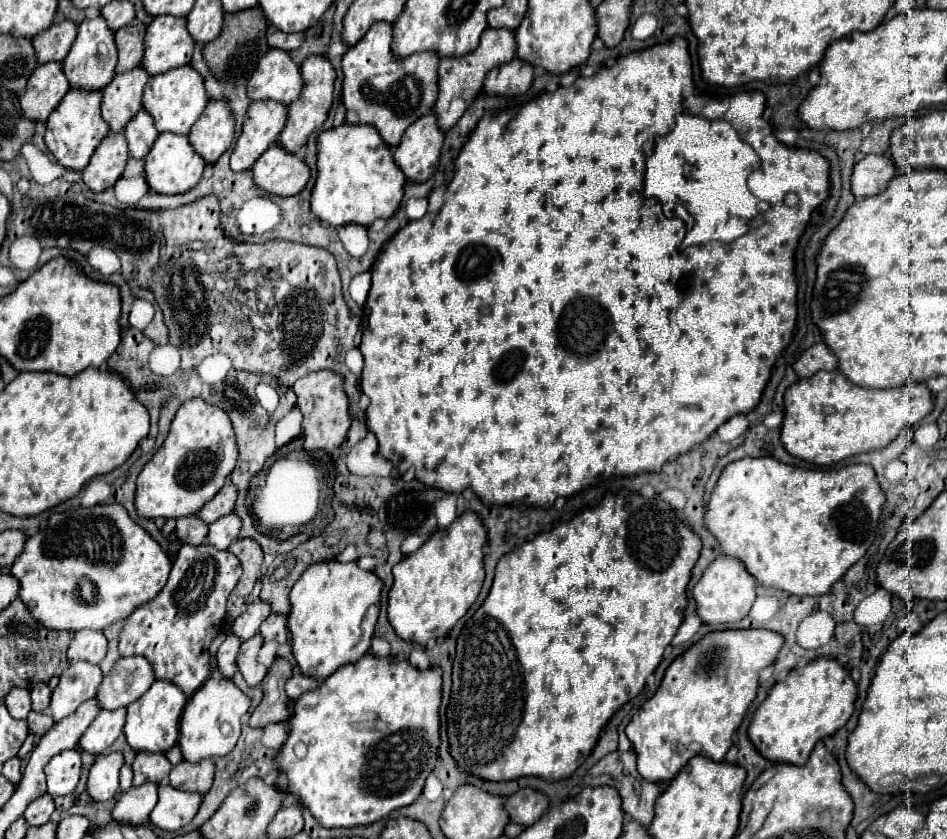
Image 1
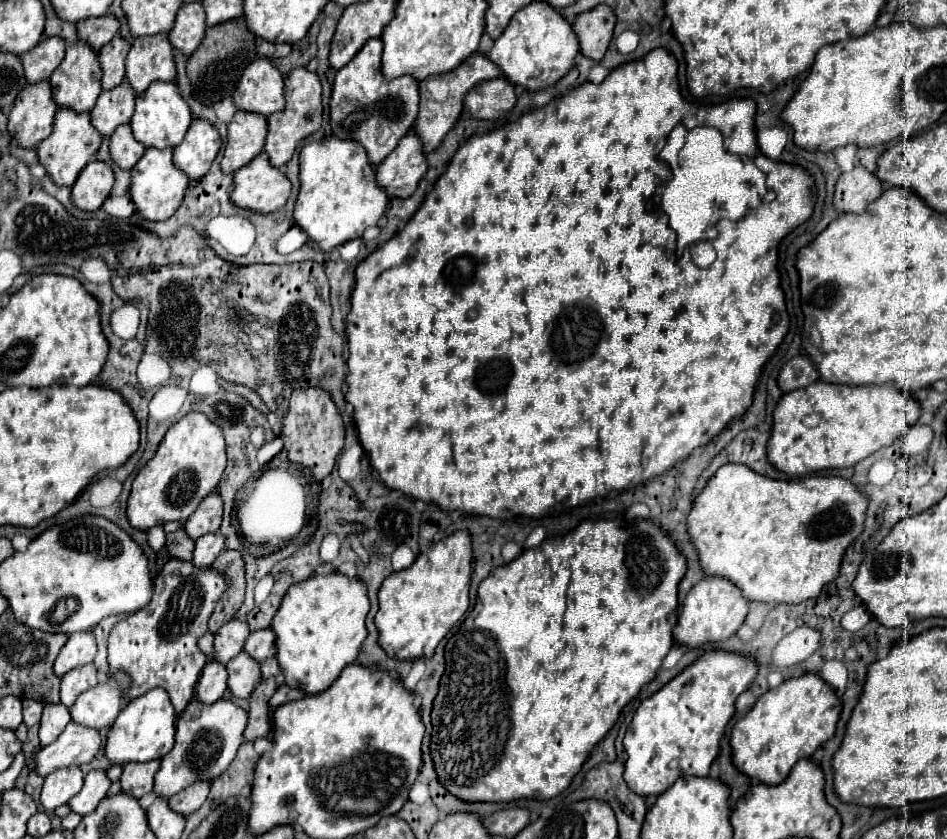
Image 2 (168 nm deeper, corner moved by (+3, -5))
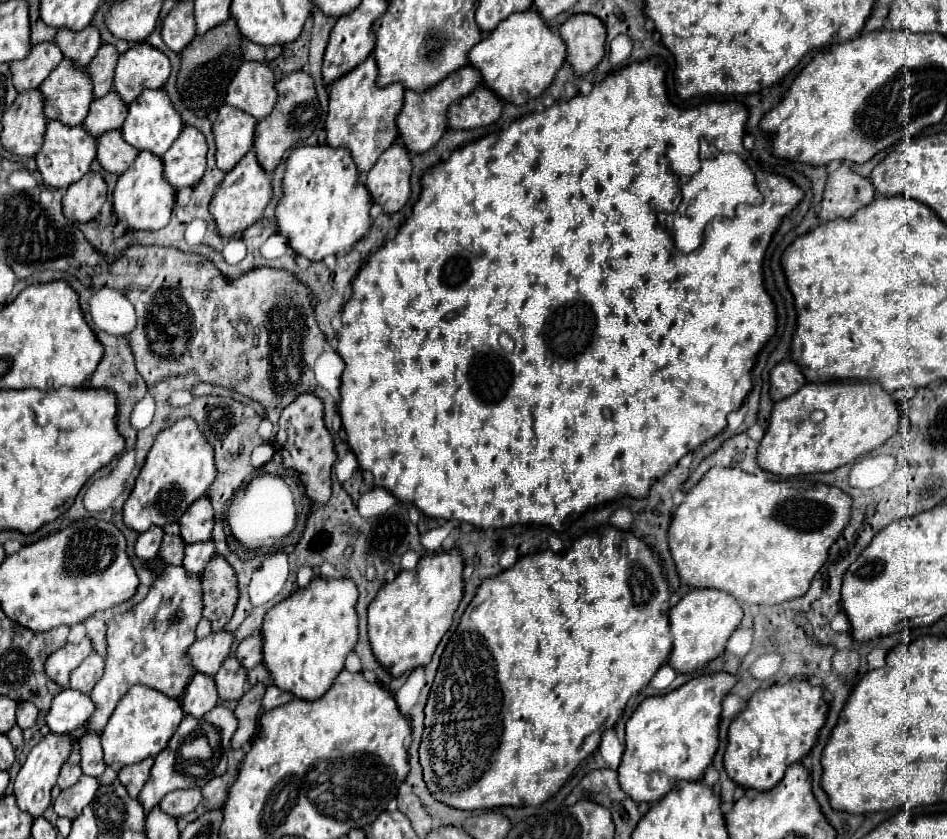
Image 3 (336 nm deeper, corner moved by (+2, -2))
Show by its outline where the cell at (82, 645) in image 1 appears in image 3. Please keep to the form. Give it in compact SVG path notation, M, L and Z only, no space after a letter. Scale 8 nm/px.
M83 638L79 644L65 644L47 658L45 672L55 684L67 688L71 670L79 666L91 652L93 652L93 644L89 638Z

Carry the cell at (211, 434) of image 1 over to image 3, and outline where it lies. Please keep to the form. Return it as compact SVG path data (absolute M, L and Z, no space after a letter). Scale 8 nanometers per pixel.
M183 418L171 428L157 434L145 464L135 478L133 490L123 504L123 522L135 532L145 532L151 526L165 526L177 522L179 516L201 498L215 480L213 448L201 436L195 420Z

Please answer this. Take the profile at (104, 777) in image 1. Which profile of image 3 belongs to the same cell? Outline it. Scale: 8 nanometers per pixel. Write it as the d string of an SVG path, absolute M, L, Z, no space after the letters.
M81 776L77 780L77 784L73 784L71 788L61 790L61 794L53 800L53 810L57 816L65 816L65 818L77 818L79 812L93 800L95 792L99 788L97 778L93 776Z

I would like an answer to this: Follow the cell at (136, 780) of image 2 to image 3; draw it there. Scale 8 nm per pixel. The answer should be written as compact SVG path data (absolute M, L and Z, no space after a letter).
M147 758L147 760L141 760L139 764L123 766L119 770L119 782L127 788L127 792L129 792L131 798L137 798L139 796L141 788L145 786L145 782L149 778L151 766L153 766L153 758Z

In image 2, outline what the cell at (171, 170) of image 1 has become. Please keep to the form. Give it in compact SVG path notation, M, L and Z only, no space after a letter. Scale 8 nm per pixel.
M146 149L144 157L132 169L132 185L130 185L130 199L136 205L136 211L150 221L164 221L176 213L176 207L182 203L184 191L190 183L190 177L180 171L172 161L174 149Z

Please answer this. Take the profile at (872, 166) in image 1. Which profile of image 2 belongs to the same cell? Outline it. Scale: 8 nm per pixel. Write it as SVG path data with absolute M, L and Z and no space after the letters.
M864 167L842 173L836 183L834 207L842 213L862 213L884 191L884 183Z

